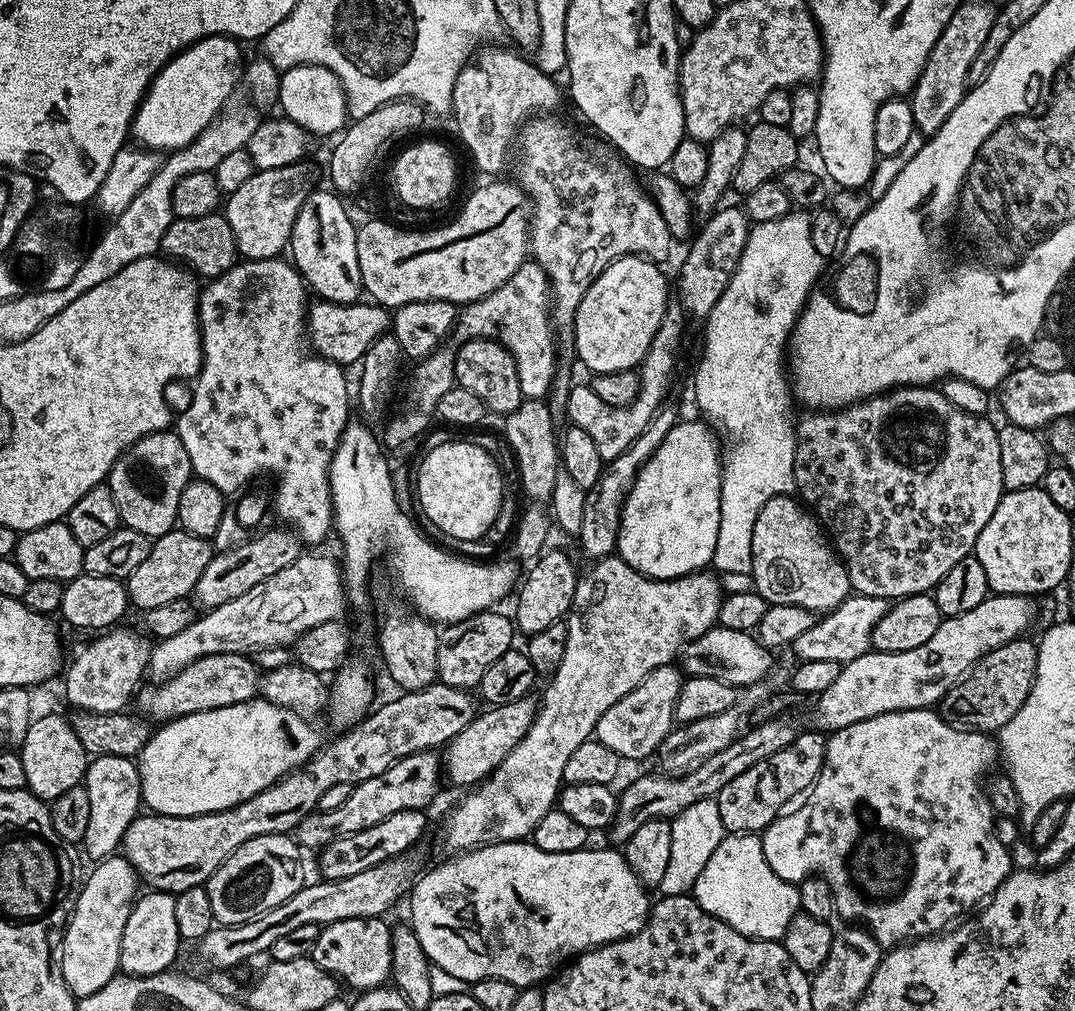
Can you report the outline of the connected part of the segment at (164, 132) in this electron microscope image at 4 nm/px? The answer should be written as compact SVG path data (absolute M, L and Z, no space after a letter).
M203 36L189 48L183 48L176 56L164 63L164 69L152 80L148 91L144 93L144 101L132 119L131 135L136 136L135 143L148 150L155 150L161 154L171 154L177 148L185 148L216 116L224 109L225 104L233 99L232 92L242 80L242 60L240 64L241 45L231 36Z

